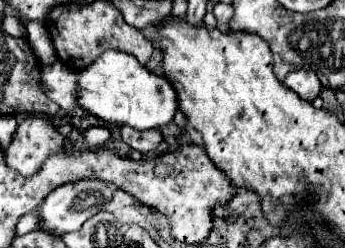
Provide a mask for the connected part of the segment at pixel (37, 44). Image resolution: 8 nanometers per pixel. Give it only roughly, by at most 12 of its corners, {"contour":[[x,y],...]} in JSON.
{"contour":[[44,21],[26,24],[27,41],[43,66],[57,60]]}

